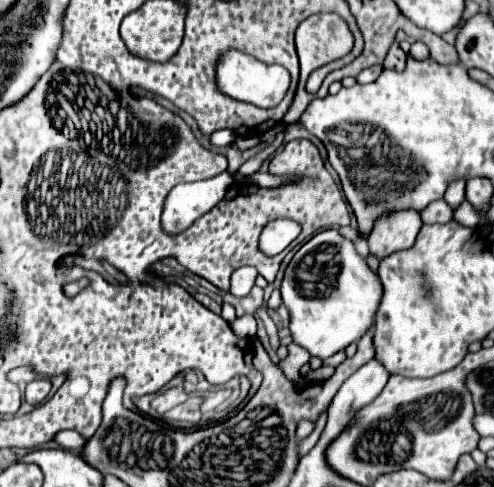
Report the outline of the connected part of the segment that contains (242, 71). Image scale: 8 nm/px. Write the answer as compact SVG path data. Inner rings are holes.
M228 50L228 52L222 52L218 56L216 86L228 98L248 102L248 104L256 104L258 108L272 108L284 98L284 94L290 86L290 74L288 74L288 70L284 70L280 66L268 66L268 64L256 60L254 56L240 52L240 50ZM252 64L256 64L254 70L252 70Z

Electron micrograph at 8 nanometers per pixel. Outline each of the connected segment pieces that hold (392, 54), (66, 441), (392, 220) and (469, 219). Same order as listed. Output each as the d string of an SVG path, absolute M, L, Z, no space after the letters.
M398 42L392 44L386 60L384 60L384 68L396 68L396 70L402 70L406 66L406 54L400 50Z
M64 430L64 432L56 434L54 440L56 440L62 448L66 448L66 450L74 450L74 452L80 452L80 450L84 448L84 444L86 444L86 438L80 436L80 434L74 432L74 430Z
M416 210L388 212L388 216L376 220L376 226L368 238L370 254L382 260L392 252L412 248L420 228L422 228L422 220Z
M464 200L462 206L454 212L454 220L456 220L458 224L470 226L470 228L476 228L476 224L478 224L478 218L476 218L476 214L474 214L474 208L468 206L466 200Z

